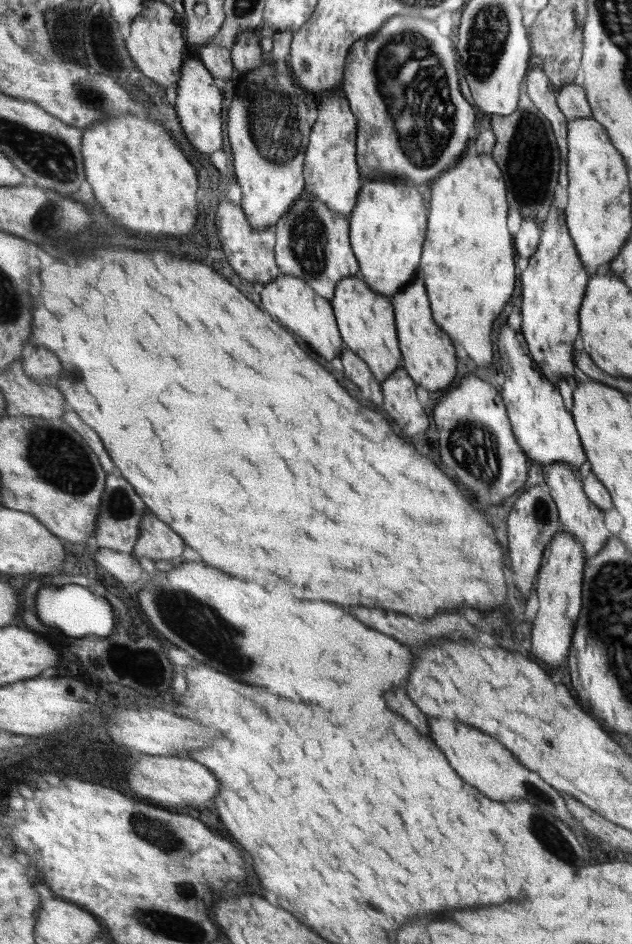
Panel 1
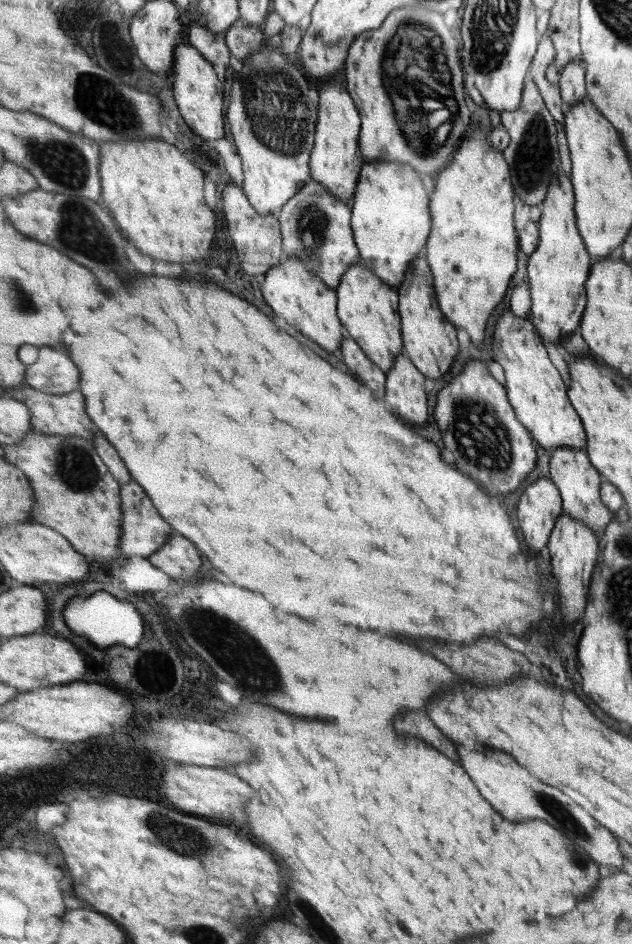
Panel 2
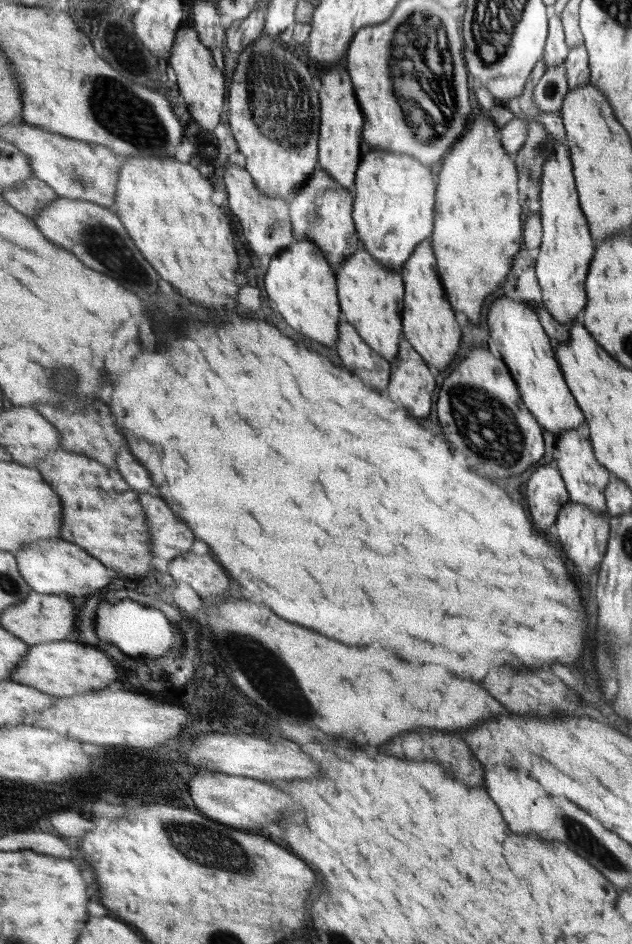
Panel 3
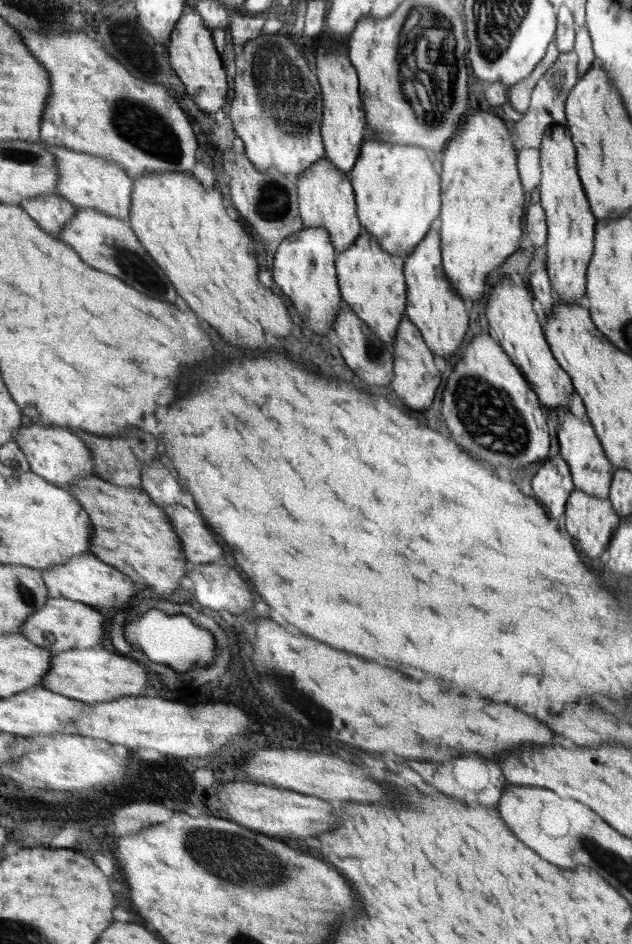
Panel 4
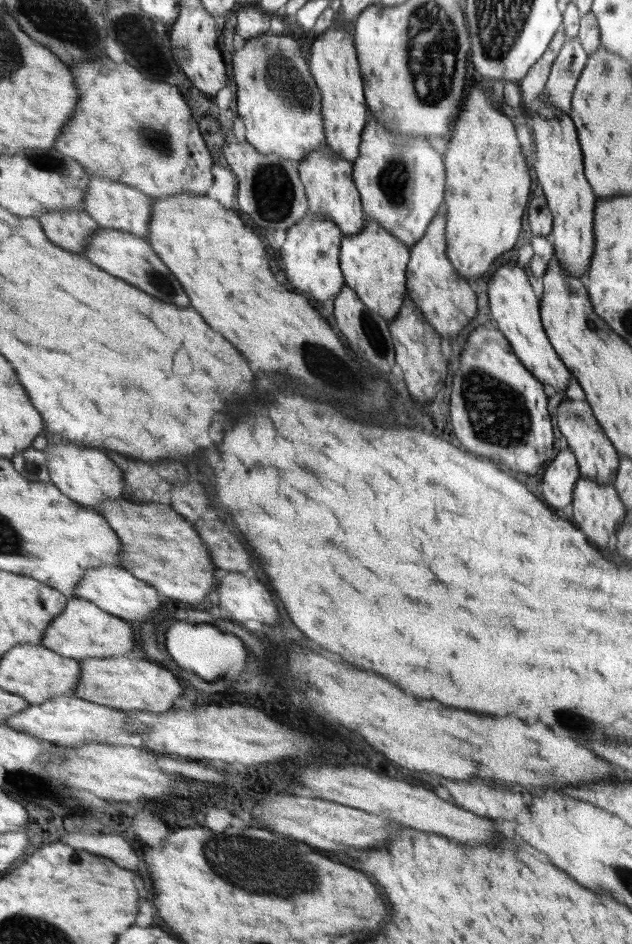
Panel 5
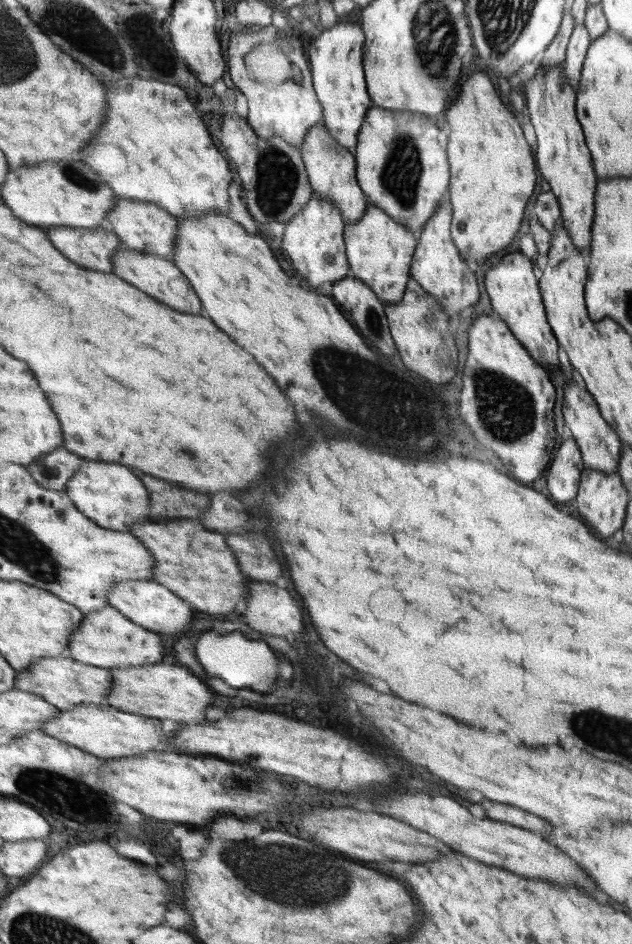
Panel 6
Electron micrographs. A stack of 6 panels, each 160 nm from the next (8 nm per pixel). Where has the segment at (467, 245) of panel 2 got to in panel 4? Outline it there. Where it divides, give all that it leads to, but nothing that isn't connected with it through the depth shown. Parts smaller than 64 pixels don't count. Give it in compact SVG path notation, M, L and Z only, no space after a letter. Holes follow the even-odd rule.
M476 112L468 116L454 140L450 140L444 152L442 168L442 218L441 257L443 269L451 285L463 299L472 298L478 302L486 290L486 278L496 268L502 266L508 257L518 249L522 236L522 216L526 196L518 178L517 156L511 138L511 128L504 125L499 116L488 112Z

